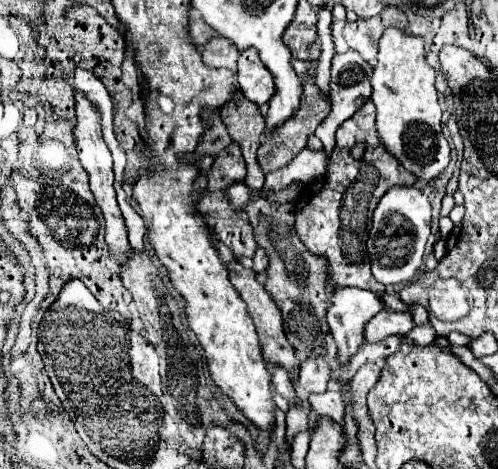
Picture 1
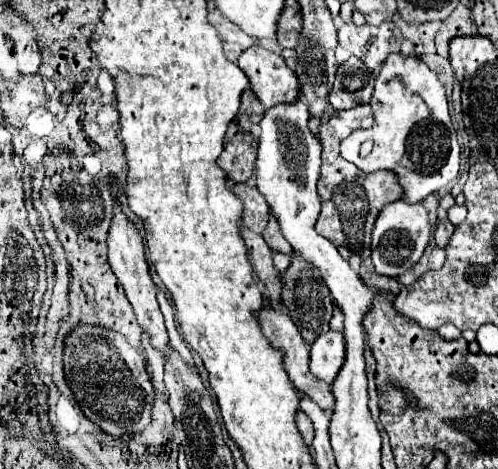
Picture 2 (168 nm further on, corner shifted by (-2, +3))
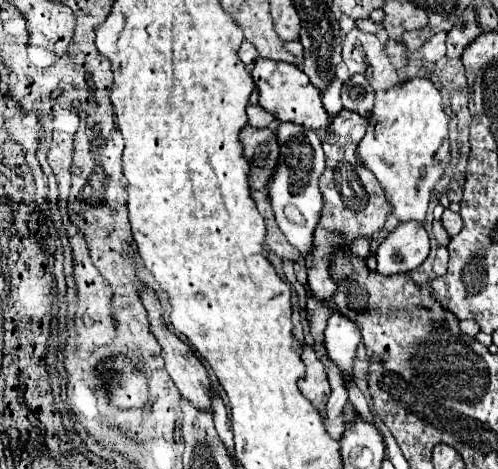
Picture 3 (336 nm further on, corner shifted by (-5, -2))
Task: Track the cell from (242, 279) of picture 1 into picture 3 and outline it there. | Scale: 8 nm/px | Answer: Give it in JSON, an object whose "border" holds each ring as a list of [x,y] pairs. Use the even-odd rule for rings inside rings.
{"border":[[[301,342],[301,360],[305,364],[305,376],[297,382],[299,390],[307,400],[311,400],[311,404],[317,410],[323,410],[323,406],[331,394],[325,366],[307,342]]]}

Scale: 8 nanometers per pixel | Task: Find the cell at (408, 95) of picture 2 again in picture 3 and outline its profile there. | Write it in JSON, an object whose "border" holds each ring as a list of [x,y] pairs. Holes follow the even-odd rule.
{"border":[[[411,78],[407,82],[399,82],[383,92],[381,98],[375,100],[369,128],[365,138],[357,144],[355,150],[361,164],[373,172],[373,176],[383,186],[387,200],[393,206],[393,214],[397,220],[417,220],[423,222],[429,206],[431,192],[435,184],[443,178],[447,166],[451,164],[451,140],[449,140],[449,114],[443,106],[441,92],[435,88],[435,84],[429,78]]]}

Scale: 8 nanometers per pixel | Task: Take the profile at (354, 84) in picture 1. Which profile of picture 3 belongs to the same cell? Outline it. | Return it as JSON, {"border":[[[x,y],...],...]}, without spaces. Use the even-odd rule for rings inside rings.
{"border":[[[363,74],[351,76],[341,88],[343,108],[357,112],[359,116],[365,116],[365,118],[369,118],[371,114],[373,98],[375,98],[375,92]]]}

